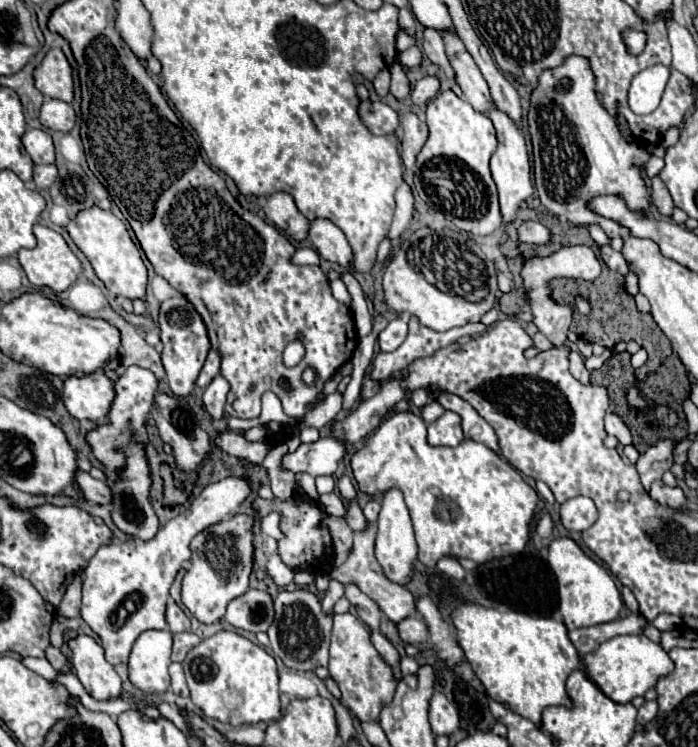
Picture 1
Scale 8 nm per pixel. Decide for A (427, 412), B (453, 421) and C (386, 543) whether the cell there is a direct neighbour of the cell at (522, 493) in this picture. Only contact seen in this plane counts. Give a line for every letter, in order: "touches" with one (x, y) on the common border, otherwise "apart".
A: touches (421, 417)
B: touches (440, 445)
C: touches (409, 515)

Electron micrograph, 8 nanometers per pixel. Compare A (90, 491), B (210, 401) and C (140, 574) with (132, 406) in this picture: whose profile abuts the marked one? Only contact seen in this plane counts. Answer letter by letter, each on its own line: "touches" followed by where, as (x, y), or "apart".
A: touches (109, 490)
B: apart
C: touches (146, 539)

